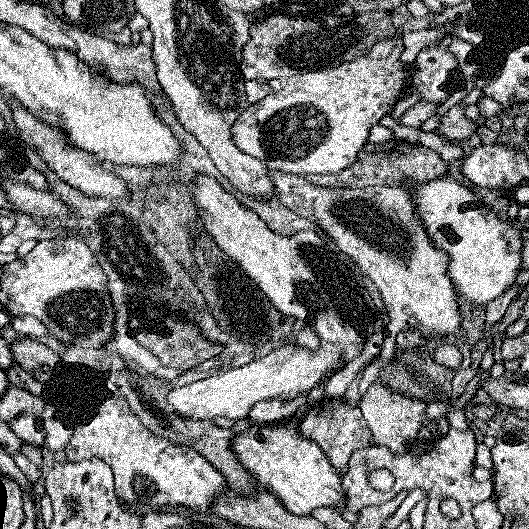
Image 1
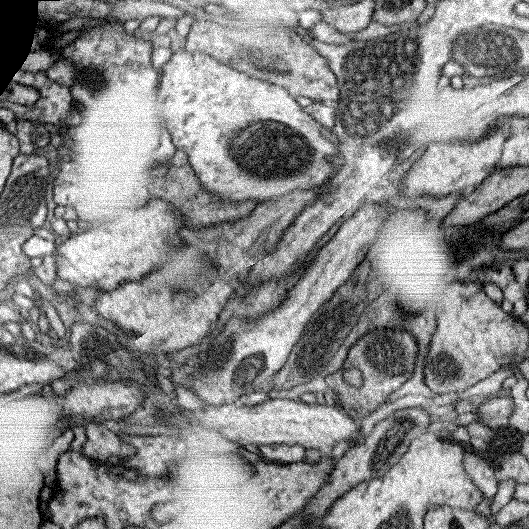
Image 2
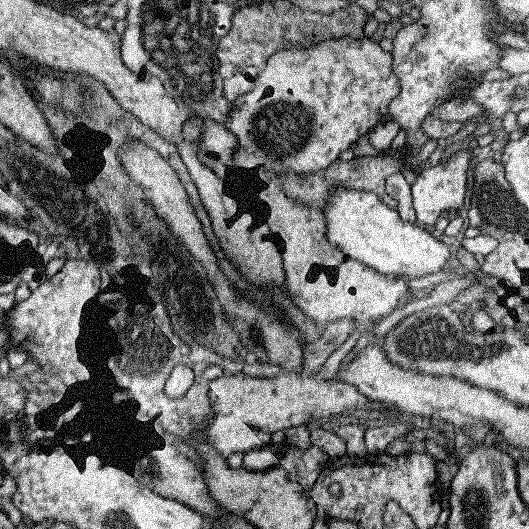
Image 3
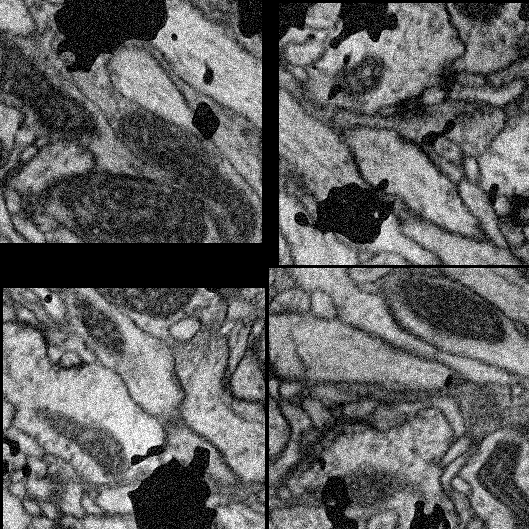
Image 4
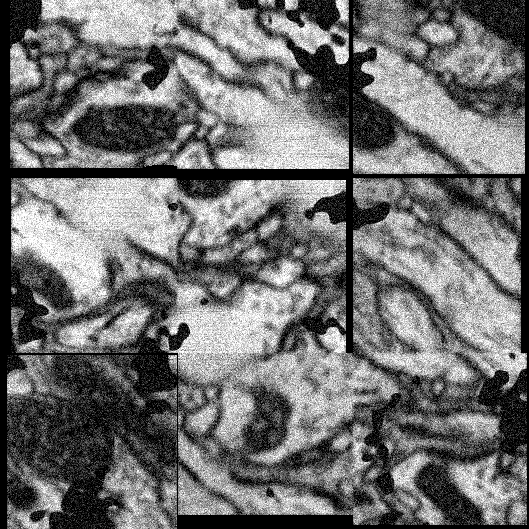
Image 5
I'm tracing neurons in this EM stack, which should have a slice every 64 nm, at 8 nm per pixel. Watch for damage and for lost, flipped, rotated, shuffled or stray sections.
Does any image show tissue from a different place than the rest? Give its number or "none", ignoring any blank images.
none

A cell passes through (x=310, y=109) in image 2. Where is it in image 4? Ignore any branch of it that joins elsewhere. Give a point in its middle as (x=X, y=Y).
(x=299, y=55)

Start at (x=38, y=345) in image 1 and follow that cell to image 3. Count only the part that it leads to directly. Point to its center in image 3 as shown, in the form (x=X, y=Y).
(x=4, y=397)

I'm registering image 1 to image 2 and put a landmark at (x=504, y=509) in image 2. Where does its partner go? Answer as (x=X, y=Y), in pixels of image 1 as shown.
(x=36, y=468)

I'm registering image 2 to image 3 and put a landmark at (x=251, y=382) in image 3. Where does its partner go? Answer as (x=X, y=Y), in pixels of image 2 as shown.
(x=261, y=404)

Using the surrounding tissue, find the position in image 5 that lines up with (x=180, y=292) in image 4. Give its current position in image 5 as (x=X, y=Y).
(x=93, y=460)

